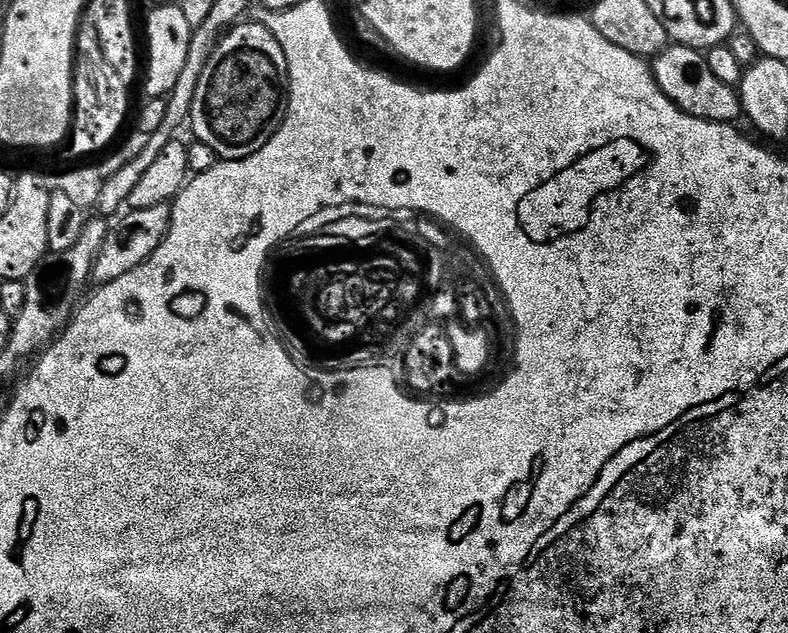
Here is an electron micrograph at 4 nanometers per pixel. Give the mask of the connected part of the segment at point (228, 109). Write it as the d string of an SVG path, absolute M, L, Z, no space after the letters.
M241 22L221 39L206 62L206 70L202 70L202 78L198 78L198 86L194 90L194 102L190 117L190 129L196 140L206 142L210 150L220 160L241 160L247 156L259 154L268 147L270 138L282 126L286 111L286 54L282 54L282 46L278 46L278 38L270 34L265 24L259 22Z

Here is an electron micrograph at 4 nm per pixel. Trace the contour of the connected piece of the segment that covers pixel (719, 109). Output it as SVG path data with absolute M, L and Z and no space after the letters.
M673 43L651 61L650 67L662 94L666 94L666 98L670 98L670 102L674 102L674 106L686 114L719 124L735 125L736 119L741 119L739 91L726 86L726 82L721 82L710 71L707 55L701 49Z

